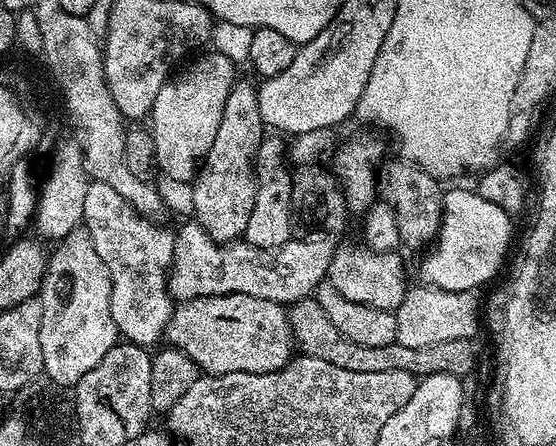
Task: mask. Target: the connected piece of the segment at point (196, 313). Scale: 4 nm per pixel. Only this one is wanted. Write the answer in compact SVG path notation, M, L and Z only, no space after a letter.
M244 293L200 297L179 302L170 312L164 339L169 346L179 347L181 351L188 353L188 357L196 361L199 372L208 375L272 373L290 362L296 351L287 308L276 301L265 300L260 296L246 296Z

